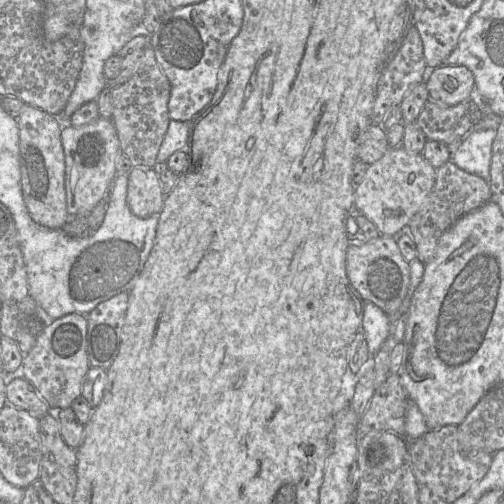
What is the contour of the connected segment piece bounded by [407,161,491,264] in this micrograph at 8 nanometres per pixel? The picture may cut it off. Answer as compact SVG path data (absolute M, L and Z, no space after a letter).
M451 161L435 168L435 182L419 210L410 219L407 231L416 245L417 258L423 264L434 256L439 237L460 217L472 212L491 198L487 181L458 168Z

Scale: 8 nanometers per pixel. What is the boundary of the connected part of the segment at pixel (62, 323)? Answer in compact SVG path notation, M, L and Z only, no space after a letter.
M71 313L61 318L46 319L45 326L37 336L36 344L24 355L24 378L36 389L40 397L48 404L50 411L59 411L71 407L73 401L81 395L84 378L90 368L87 355L87 318L79 313Z

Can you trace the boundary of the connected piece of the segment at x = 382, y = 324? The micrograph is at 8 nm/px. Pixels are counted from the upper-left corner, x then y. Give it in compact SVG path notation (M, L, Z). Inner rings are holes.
M372 302L364 303L364 313L360 330L364 333L370 356L379 351L390 336L392 320L382 309Z

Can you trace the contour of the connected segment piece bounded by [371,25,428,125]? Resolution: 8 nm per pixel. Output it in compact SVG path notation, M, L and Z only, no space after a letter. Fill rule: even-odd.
M412 25L378 81L372 124L381 125L385 113L391 107L399 106L413 86L425 81L427 73L422 40L417 28Z

